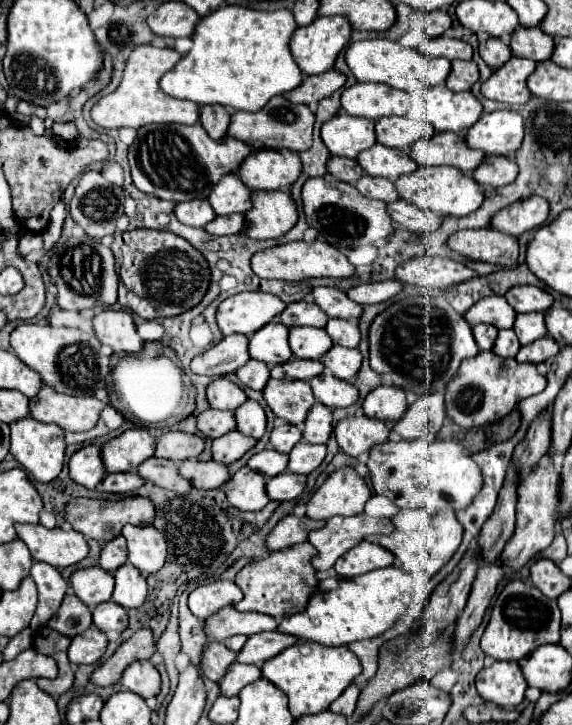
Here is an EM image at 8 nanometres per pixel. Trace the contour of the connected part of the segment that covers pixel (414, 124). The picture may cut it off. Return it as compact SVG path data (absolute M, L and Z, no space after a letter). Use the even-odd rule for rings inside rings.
M383 117L375 123L377 141L395 149L409 149L419 139L429 139L435 135L431 123L421 123L409 117Z

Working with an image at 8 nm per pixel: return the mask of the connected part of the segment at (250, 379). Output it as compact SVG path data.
M251 359L247 365L243 365L243 367L237 371L237 377L239 377L239 381L241 381L243 385L247 385L247 387L251 387L251 389L255 389L255 391L263 391L265 385L267 385L267 381L271 379L267 363L255 361L255 359Z

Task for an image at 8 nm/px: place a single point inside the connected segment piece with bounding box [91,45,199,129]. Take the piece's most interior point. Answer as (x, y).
(138, 101)

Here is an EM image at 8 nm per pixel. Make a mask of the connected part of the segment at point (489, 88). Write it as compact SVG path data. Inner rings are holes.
M511 57L499 71L481 85L481 91L487 99L501 101L507 105L523 105L531 99L531 91L527 89L527 77L535 71L537 63L531 59Z

